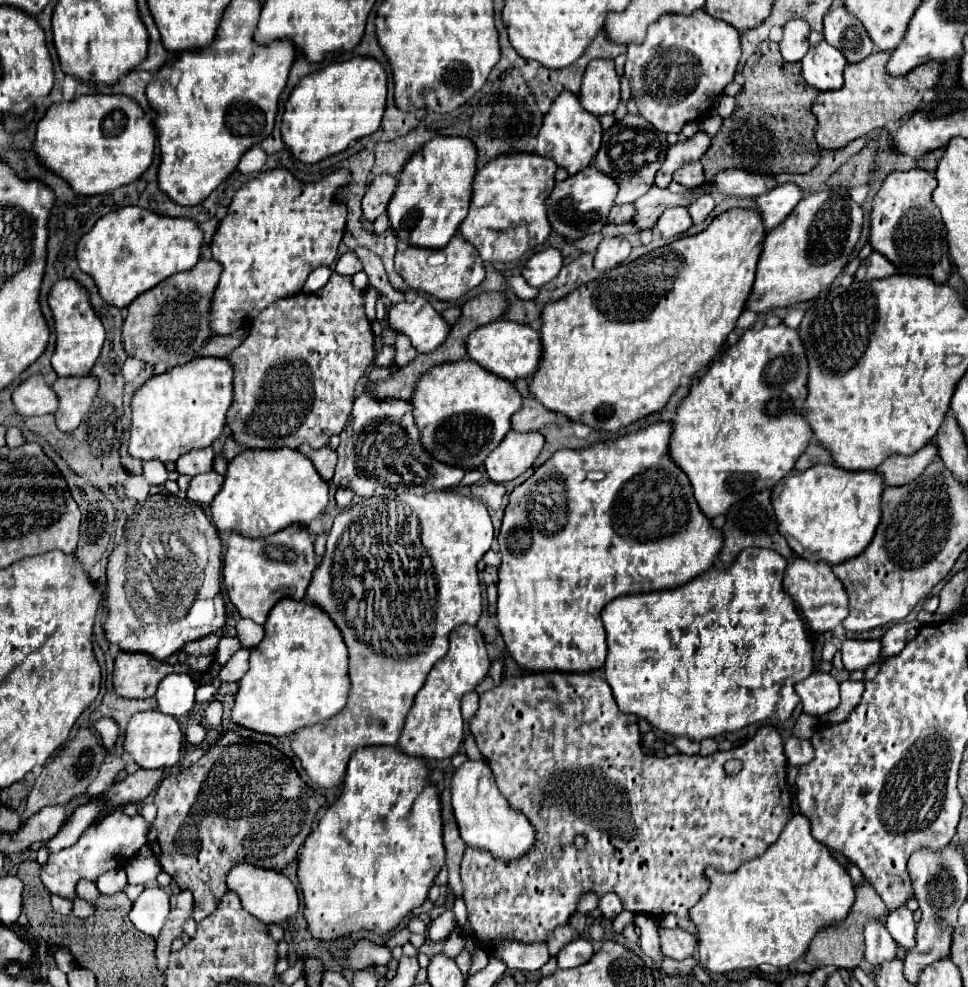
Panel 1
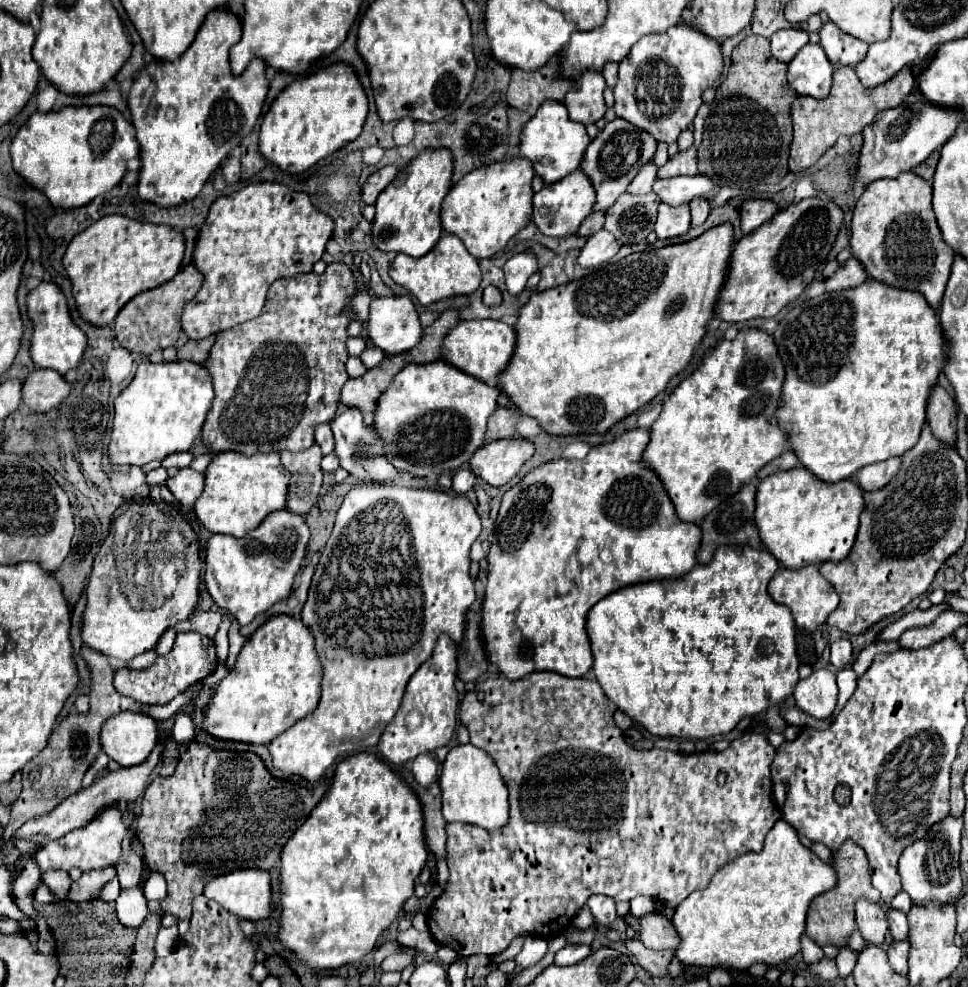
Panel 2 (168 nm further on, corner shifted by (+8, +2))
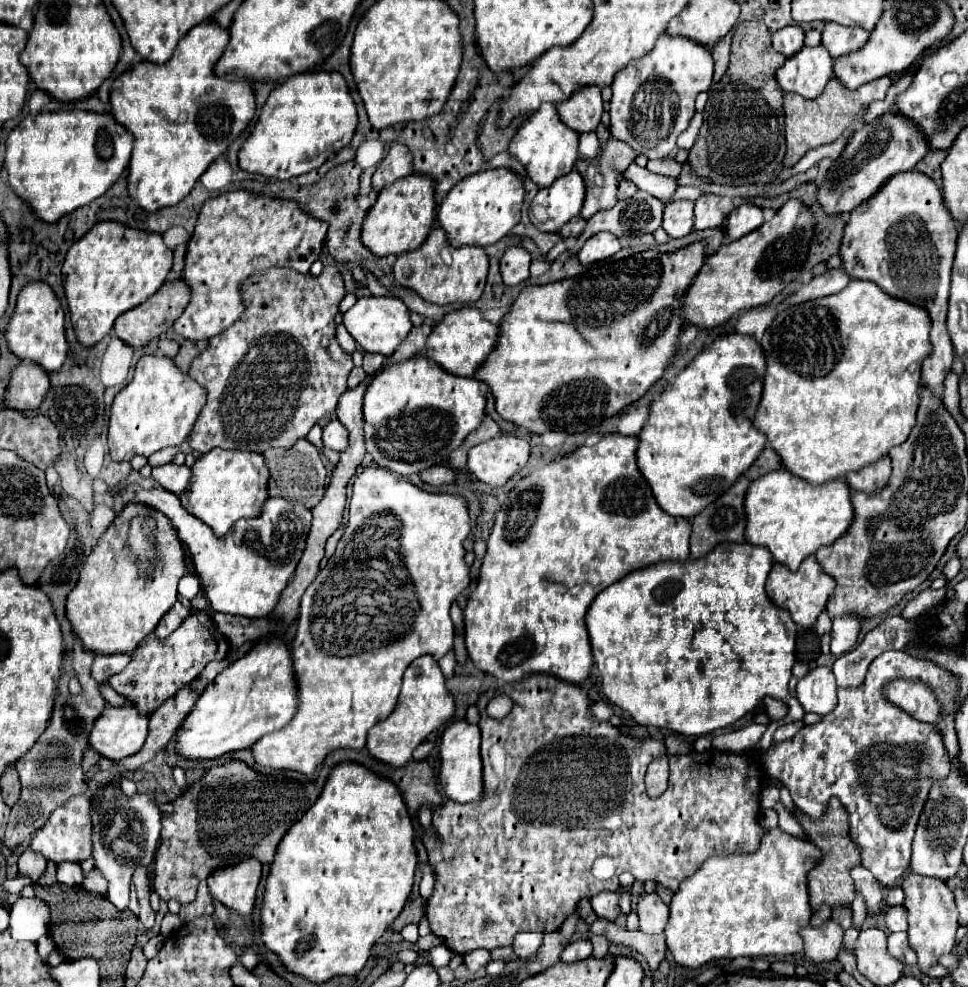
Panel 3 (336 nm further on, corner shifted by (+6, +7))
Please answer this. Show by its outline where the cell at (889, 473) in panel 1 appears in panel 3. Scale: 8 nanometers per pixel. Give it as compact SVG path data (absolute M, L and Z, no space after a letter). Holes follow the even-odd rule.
M885 455L859 471L847 473L845 481L851 491L877 491L883 489L883 485L887 485L889 477L891 477L891 459Z

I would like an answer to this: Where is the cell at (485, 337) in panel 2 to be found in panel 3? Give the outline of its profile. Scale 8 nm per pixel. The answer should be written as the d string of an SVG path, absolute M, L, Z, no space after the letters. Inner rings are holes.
M463 307L447 313L431 331L425 345L425 355L433 359L439 367L453 375L473 377L477 367L485 361L485 357L493 351L499 335L499 325L489 323L481 317L481 311L475 307Z

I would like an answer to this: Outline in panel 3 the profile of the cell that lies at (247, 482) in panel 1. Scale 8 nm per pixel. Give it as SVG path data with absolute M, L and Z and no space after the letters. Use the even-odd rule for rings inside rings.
M213 449L199 455L197 461L191 465L191 481L185 493L179 495L179 501L187 509L187 513L209 525L217 537L223 537L241 517L259 515L263 503L269 497L267 479L269 471L265 467L263 455L251 451Z

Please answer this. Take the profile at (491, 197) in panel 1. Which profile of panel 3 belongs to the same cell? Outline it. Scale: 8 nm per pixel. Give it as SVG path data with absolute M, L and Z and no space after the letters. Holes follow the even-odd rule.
M487 169L459 181L443 199L437 211L437 221L447 233L447 243L451 247L479 245L487 247L505 237L521 217L523 205L523 183L509 169Z

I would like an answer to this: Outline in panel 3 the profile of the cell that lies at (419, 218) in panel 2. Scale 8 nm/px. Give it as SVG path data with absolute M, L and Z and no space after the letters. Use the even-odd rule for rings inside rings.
M409 175L383 189L377 203L369 209L361 229L361 241L377 257L401 255L417 249L429 235L435 221L435 189L433 179L425 175Z

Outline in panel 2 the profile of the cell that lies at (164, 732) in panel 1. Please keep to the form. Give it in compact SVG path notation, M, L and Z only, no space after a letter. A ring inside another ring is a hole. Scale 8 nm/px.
M119 712L101 728L101 746L121 766L137 766L159 742L157 722L143 712Z

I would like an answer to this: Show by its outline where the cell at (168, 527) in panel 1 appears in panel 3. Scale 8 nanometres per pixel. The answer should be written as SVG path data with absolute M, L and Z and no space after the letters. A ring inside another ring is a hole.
M127 505L109 525L109 529L99 537L93 551L89 553L75 589L67 597L67 619L73 631L79 635L85 649L93 653L111 655L127 653L131 655L137 643L153 633L159 619L175 605L177 601L177 583L185 575L185 557L183 547L177 541L177 533L171 527L169 519L163 513L149 509L145 505Z

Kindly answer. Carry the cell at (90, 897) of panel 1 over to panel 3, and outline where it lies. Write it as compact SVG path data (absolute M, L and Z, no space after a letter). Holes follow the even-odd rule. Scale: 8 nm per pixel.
M25 849L19 857L19 875L29 877L33 883L39 881L39 877L45 873L45 867L47 867L47 859L39 857L31 849Z

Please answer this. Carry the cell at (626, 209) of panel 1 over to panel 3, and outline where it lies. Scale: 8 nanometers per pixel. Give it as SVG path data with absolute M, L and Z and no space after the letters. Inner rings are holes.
M573 217L567 225L563 225L563 229L559 229L557 233L563 237L563 239L569 239L569 237L579 237L579 233L583 231L583 227L585 227L585 219L581 219L581 217Z

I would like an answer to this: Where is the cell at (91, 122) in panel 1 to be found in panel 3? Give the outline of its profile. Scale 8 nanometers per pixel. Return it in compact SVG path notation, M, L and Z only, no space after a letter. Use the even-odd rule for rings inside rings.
M59 111L59 113L39 113L35 117L27 117L25 123L13 129L5 141L5 163L7 169L7 185L35 209L35 215L41 221L55 223L59 217L73 213L75 209L95 201L101 197L125 171L133 151L133 135L123 129L123 125L115 123L115 119L107 113L91 113L91 111Z

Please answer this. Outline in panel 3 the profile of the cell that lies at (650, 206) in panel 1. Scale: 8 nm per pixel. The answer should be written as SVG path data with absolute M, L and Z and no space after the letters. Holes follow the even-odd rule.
M637 191L631 199L617 201L613 209L595 213L587 221L577 241L569 243L569 253L579 253L583 243L599 231L611 231L615 237L639 237L645 233L653 233L661 225L663 209L665 205L659 199L651 197L645 191Z

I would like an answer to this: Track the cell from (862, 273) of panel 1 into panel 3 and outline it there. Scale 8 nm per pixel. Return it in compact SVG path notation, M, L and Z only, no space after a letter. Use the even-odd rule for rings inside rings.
M831 269L831 271L825 271L823 275L817 275L813 277L807 285L803 285L797 293L791 295L789 303L791 305L797 305L797 303L803 303L803 301L811 301L815 297L827 297L831 293L839 293L841 289L845 289L845 285L849 283L851 279L847 277L845 269Z

